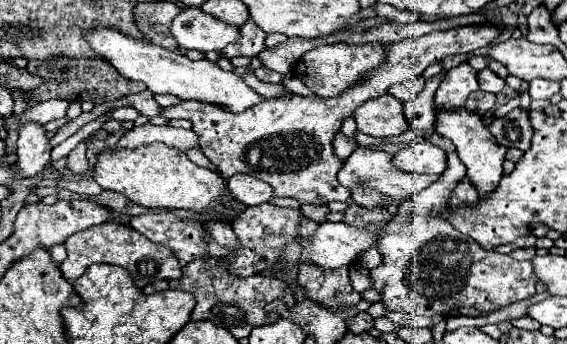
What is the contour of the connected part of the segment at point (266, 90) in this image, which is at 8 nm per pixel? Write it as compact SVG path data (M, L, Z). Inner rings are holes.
M247 71L247 73L243 75L243 79L249 81L251 87L253 87L257 93L261 93L263 97L267 97L267 99L271 99L271 97L289 97L289 95L293 95L293 93L291 93L287 87L283 87L281 83L279 83L279 85L261 83L261 81L253 75L253 71Z

